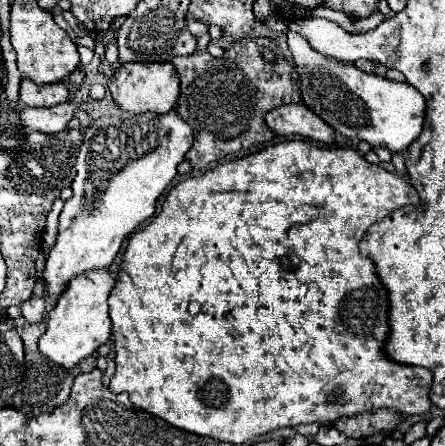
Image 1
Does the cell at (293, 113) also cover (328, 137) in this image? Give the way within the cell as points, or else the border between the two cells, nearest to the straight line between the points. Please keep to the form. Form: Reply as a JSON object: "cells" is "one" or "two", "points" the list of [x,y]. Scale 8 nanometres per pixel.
{"cells":"one","points":[[313,134]]}

